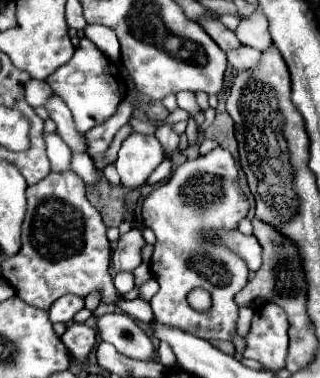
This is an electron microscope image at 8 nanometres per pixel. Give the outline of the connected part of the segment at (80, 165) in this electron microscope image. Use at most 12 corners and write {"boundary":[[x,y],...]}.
{"boundary":[[72,153],[72,169],[86,179],[88,189],[98,185],[94,161],[86,153]]}

